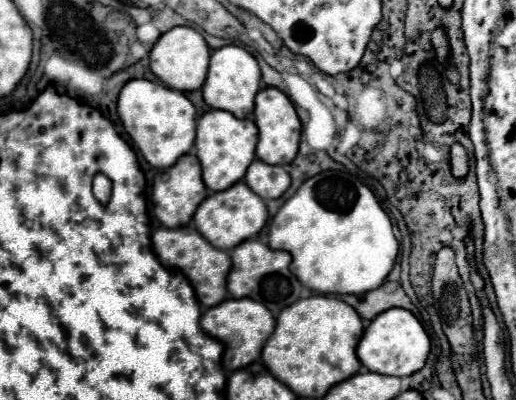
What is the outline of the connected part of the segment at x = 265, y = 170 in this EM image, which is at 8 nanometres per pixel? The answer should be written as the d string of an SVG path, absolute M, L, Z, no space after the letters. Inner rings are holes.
M254 160L244 176L244 182L264 200L280 198L290 186L290 174L282 166Z

